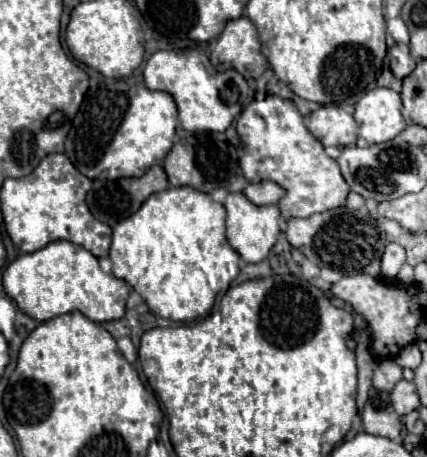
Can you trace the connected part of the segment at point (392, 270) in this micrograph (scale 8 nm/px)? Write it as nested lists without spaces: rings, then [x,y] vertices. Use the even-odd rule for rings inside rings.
[[[391,242],[385,246],[383,258],[381,258],[381,272],[383,276],[397,276],[401,266],[405,264],[405,250],[397,242]]]

